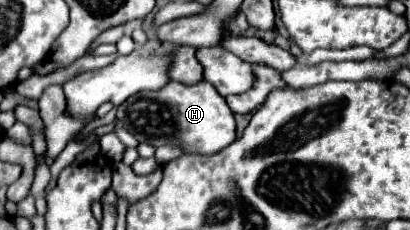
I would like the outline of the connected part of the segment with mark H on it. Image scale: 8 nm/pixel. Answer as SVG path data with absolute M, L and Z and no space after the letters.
M168 81L158 91L134 93L118 107L116 119L140 143L154 147L182 143L192 153L218 153L236 139L234 113L208 81L198 81L194 85Z

